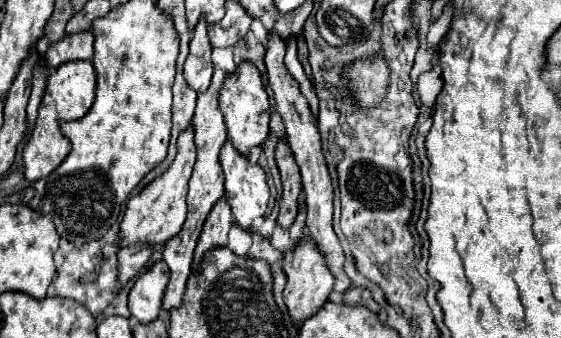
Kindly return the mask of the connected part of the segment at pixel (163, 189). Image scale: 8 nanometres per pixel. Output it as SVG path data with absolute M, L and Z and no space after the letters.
M190 124L178 136L178 154L172 166L162 176L152 180L140 194L130 198L124 220L120 224L122 246L136 244L136 240L148 244L162 244L180 232L186 220L186 194L188 194L188 182L194 170L194 162L196 162L196 144L194 144L194 126Z

